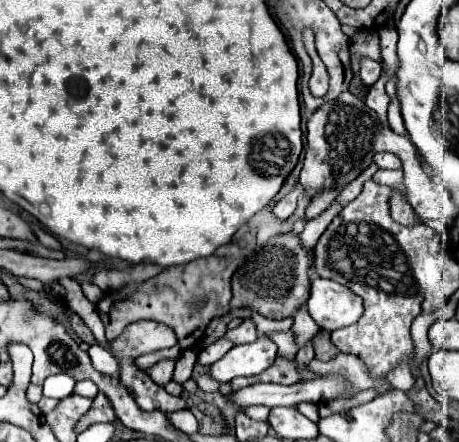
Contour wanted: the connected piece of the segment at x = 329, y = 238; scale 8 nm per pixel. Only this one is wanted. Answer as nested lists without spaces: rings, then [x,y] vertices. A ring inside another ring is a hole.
[[[372,178],[364,182],[362,192],[330,222],[326,232],[320,236],[316,250],[314,250],[314,266],[316,274],[320,278],[334,280],[338,284],[348,286],[354,294],[364,298],[364,316],[352,324],[342,328],[340,332],[330,334],[330,342],[336,346],[338,352],[358,356],[372,378],[384,378],[388,372],[392,372],[396,366],[400,366],[404,360],[408,360],[410,372],[414,380],[422,378],[414,358],[414,342],[410,336],[410,324],[412,320],[422,312],[422,300],[424,292],[420,290],[416,278],[414,278],[414,264],[420,260],[420,256],[426,254],[428,244],[434,236],[434,230],[426,224],[416,224],[416,226],[402,226],[392,220],[390,216],[390,198],[392,198],[392,188],[382,186],[374,182]]]

